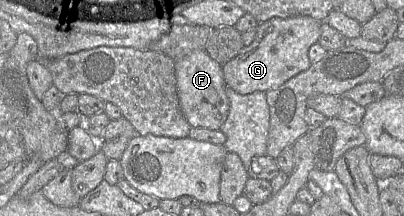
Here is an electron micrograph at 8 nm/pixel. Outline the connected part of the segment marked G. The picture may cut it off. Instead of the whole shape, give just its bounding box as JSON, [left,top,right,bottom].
[222,16,322,95]

